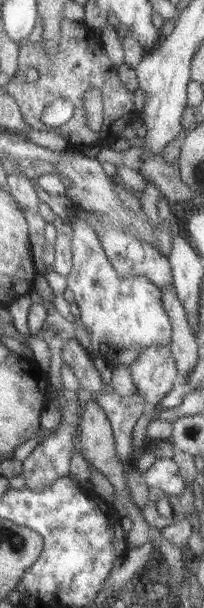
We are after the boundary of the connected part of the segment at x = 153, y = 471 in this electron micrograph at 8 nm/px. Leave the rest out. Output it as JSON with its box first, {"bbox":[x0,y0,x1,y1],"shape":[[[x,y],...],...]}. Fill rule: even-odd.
{"bbox":[142,458,186,496],"shape":[[[157,458],[155,463],[142,473],[148,487],[179,496],[186,490],[185,477],[173,458]]]}

